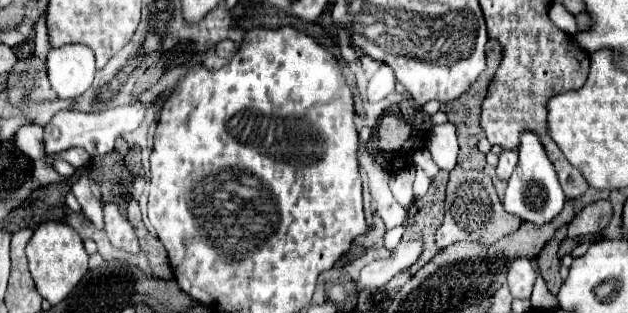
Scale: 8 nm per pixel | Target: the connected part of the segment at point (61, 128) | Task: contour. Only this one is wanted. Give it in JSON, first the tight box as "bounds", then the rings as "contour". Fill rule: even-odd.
{"bounds":[43,103,145,157],"contour":[[[133,103],[125,107],[113,107],[101,113],[81,113],[81,111],[59,111],[47,125],[43,125],[43,143],[45,143],[45,155],[59,153],[69,147],[81,147],[91,157],[105,155],[113,151],[115,137],[123,135],[127,131],[137,129],[145,119],[145,103]]]}

